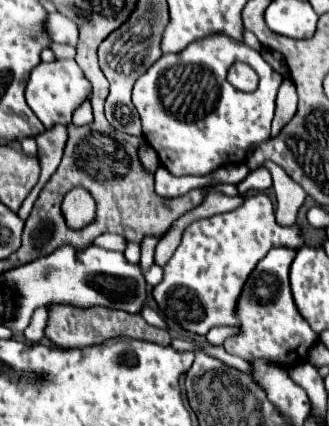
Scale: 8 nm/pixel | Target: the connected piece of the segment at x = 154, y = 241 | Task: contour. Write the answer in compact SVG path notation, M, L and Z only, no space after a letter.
M148 237L144 239L144 245L142 245L142 259L140 259L140 267L143 272L148 270L148 267L154 263L154 247L158 245L160 237Z

